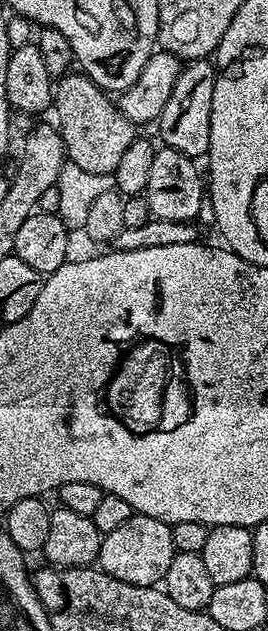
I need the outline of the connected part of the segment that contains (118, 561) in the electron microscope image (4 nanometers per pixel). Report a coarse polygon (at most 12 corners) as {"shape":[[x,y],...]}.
{"shape":[[135,513],[102,536],[97,566],[116,581],[161,584],[171,524]]}

